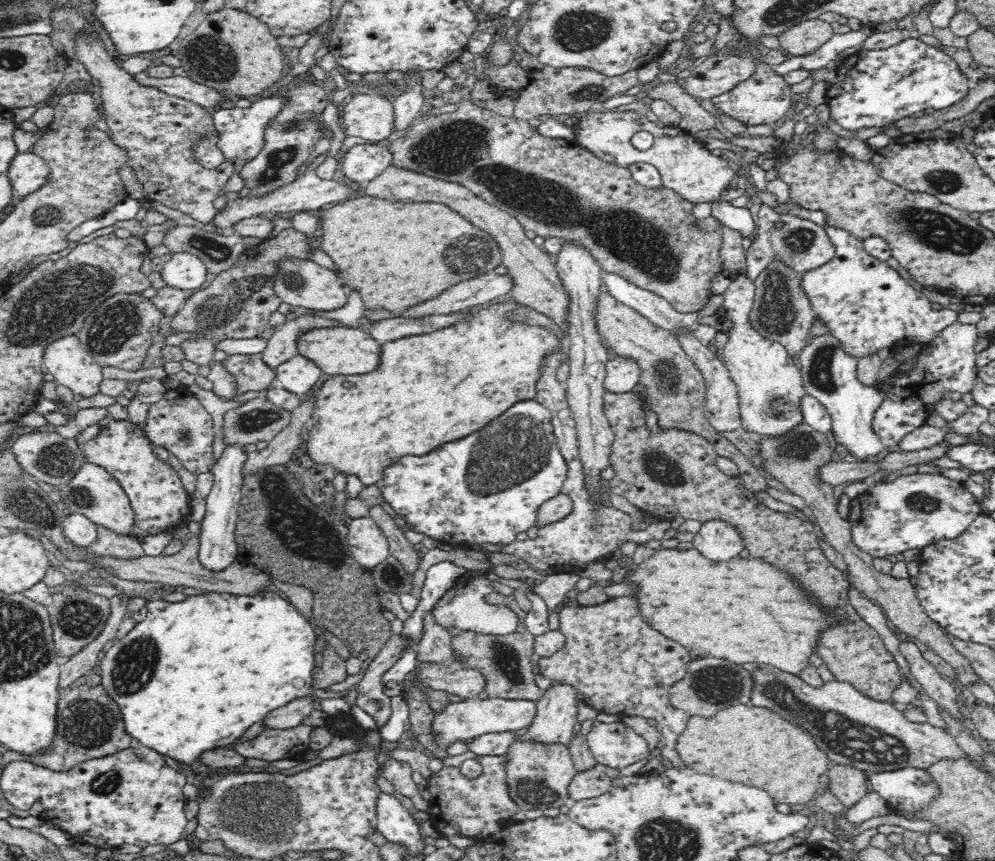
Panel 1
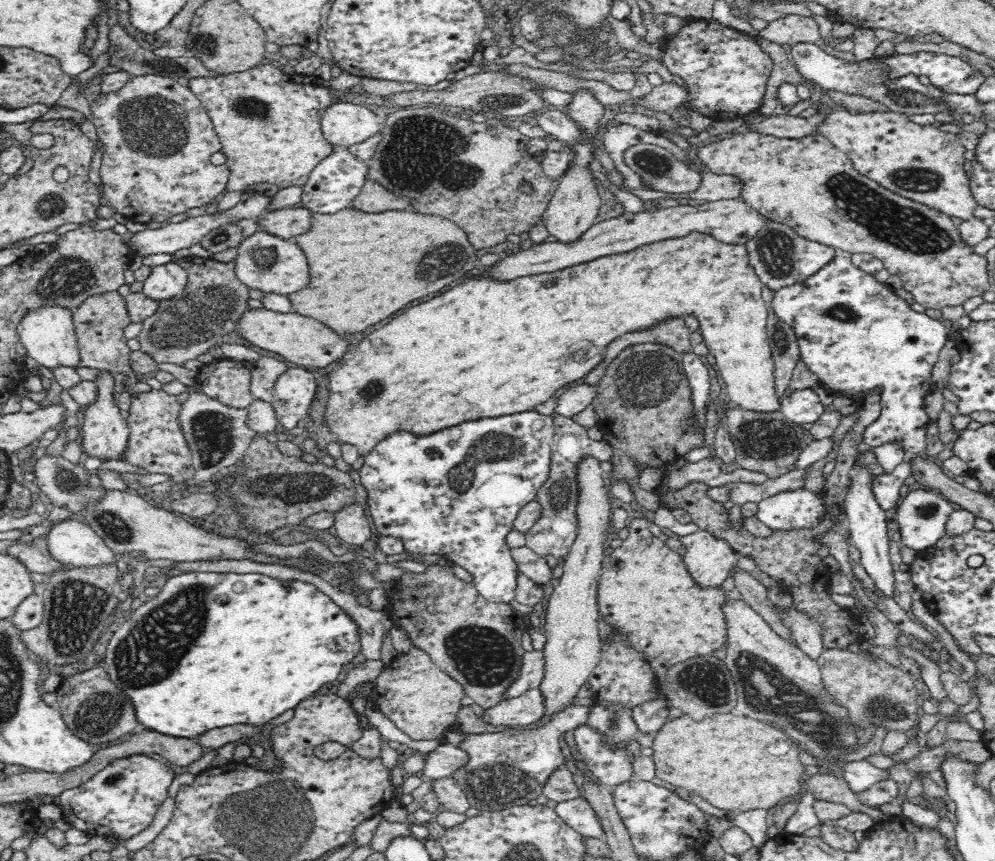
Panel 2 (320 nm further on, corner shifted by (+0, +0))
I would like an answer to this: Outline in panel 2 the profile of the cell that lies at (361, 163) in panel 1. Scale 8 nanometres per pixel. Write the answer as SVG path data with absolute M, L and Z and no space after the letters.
M332 145L330 155L323 158L312 170L308 182L304 185L304 194L299 206L320 214L334 214L351 207L354 198L362 192L366 184L368 179L366 176L368 176L368 161L351 152L348 146Z

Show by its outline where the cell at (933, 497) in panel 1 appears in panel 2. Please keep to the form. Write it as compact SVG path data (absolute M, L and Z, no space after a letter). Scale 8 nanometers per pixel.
M920 487L906 492L900 498L899 504L896 504L896 522L898 522L896 537L903 546L915 551L924 551L946 535L946 522L952 512L955 512L952 501L932 488Z

